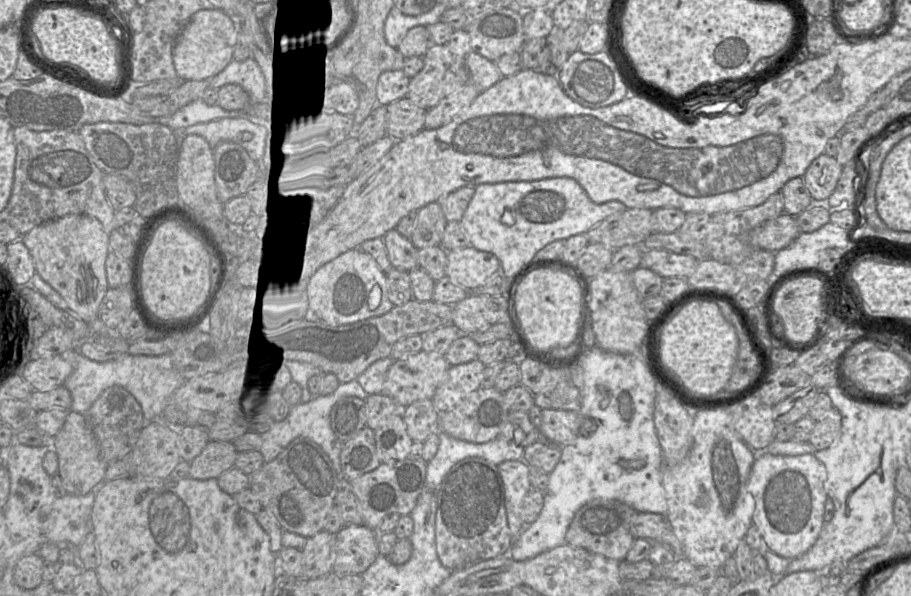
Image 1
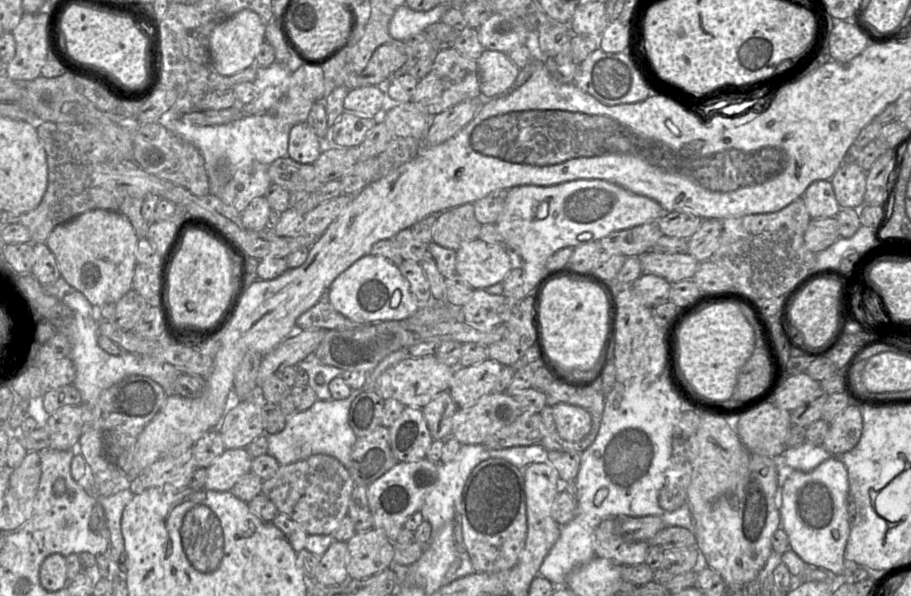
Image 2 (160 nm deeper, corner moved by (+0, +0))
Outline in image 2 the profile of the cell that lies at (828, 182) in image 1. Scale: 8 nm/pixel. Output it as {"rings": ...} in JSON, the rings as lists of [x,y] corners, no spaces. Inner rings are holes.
{"rings":[[[844,163],[830,179],[841,208],[861,208],[866,192],[867,171],[857,163]]]}

